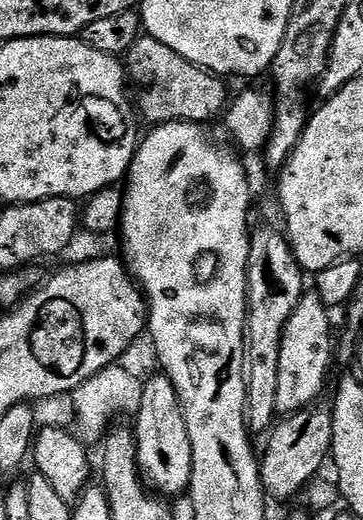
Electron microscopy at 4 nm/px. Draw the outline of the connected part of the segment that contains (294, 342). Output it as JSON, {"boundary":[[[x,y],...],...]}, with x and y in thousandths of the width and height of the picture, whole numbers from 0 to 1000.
{"boundary":[[[837,569],[807,592],[807,608],[796,608],[796,623],[785,623],[785,638],[774,646],[774,692],[763,708],[763,790],[788,800],[815,796],[824,788],[843,788],[882,771],[879,756],[901,735],[901,710],[917,688],[917,658],[912,665],[912,612],[904,590],[873,569]]]}

